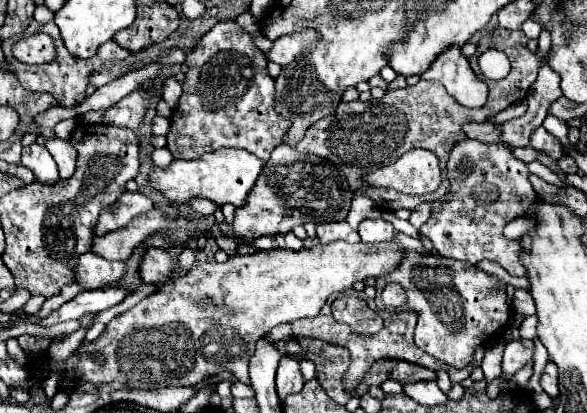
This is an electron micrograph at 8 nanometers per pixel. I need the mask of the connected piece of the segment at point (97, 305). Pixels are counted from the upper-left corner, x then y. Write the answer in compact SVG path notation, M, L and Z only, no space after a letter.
M124 288L86 290L86 292L80 292L76 298L72 298L70 302L62 304L50 316L42 318L40 324L42 326L52 326L52 324L66 322L66 320L80 320L86 314L96 314L96 312L102 312L102 310L106 310L106 308L122 302L124 296L126 296Z

